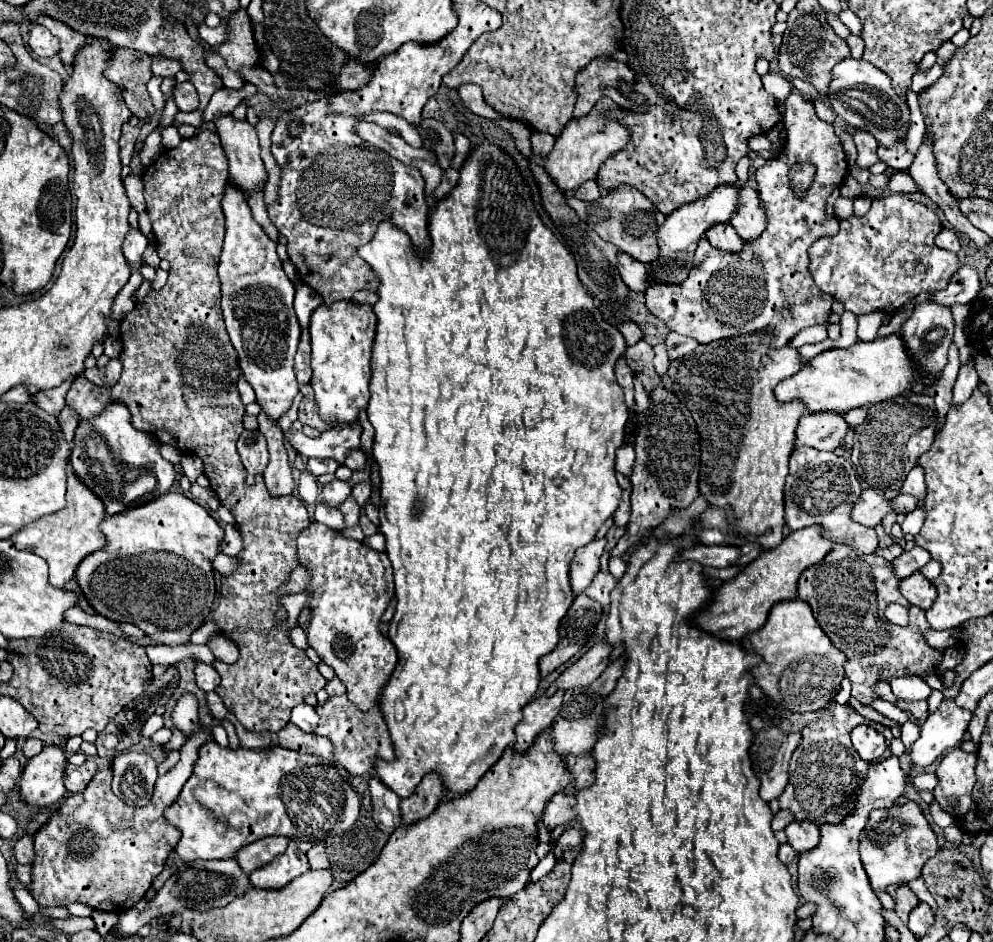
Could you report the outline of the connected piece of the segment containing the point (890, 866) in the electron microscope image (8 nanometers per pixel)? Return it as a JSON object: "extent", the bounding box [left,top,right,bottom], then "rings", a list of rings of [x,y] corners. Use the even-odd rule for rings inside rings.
{"extent":[860,802,936,890],"rings":[[[914,802],[872,812],[868,824],[864,826],[864,832],[860,832],[860,860],[872,888],[878,890],[884,890],[898,882],[916,880],[920,876],[922,864],[926,864],[928,858],[936,856],[936,852],[936,836],[922,810]]]}

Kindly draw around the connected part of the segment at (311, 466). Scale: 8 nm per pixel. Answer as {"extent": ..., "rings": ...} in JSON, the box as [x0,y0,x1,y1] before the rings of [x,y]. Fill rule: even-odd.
{"extent":[308,458,338,476],"rings":[[[308,458],[308,470],[314,474],[314,476],[320,476],[320,474],[334,474],[338,468],[336,460],[320,460],[320,458]]]}

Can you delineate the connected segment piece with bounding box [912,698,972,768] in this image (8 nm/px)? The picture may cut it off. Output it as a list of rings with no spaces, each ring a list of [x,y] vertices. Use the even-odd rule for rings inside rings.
[[[944,698],[942,704],[938,706],[938,710],[934,714],[930,714],[926,718],[926,722],[920,726],[920,738],[912,746],[912,762],[914,762],[914,766],[926,768],[926,766],[934,764],[938,756],[944,756],[950,748],[958,746],[962,742],[962,736],[964,736],[964,732],[968,728],[970,718],[972,718],[972,712],[968,712],[964,708],[958,708],[952,698]]]

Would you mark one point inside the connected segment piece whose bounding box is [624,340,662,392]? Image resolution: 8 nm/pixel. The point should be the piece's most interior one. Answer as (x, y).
(639, 357)

